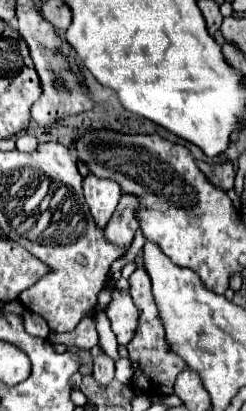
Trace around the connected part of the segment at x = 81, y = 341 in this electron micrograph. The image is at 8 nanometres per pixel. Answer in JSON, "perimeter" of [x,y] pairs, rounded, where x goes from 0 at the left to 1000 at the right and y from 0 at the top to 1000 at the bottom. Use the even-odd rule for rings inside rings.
{"perimeter":[[[350,762],[333,771],[333,781],[293,805],[276,805],[276,810],[220,810],[220,815],[203,815],[203,830],[366,854],[382,839],[398,839],[382,762]]]}

